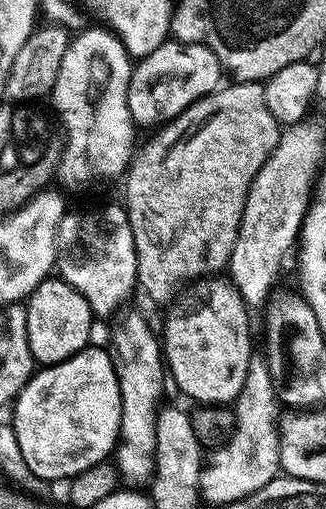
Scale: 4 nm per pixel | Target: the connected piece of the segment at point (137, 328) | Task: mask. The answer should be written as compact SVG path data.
M135 309L122 313L114 318L109 344L121 395L121 427L113 461L126 480L128 477L131 481L146 482L155 466L155 400L164 396L165 358L160 338L156 330L151 330L150 323Z

